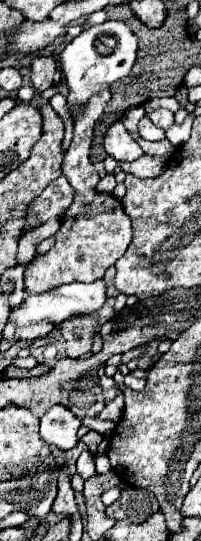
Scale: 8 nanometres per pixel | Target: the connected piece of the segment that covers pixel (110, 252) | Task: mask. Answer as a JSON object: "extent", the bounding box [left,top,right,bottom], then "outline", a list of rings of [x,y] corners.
{"extent":[24,91,132,293],"outline":[[[100,91],[100,95],[92,95],[88,99],[88,107],[80,111],[74,119],[74,139],[70,143],[70,149],[64,155],[62,173],[68,177],[70,185],[76,191],[72,207],[62,217],[62,229],[54,235],[56,245],[44,255],[34,259],[24,275],[26,291],[30,293],[44,293],[52,287],[72,283],[72,281],[96,281],[102,279],[106,269],[112,267],[128,249],[132,241],[132,227],[130,219],[122,209],[122,203],[114,199],[108,193],[96,191],[96,183],[100,181],[96,167],[90,161],[90,145],[92,145],[92,129],[100,115],[106,109],[106,103],[110,101],[110,91]]]}

